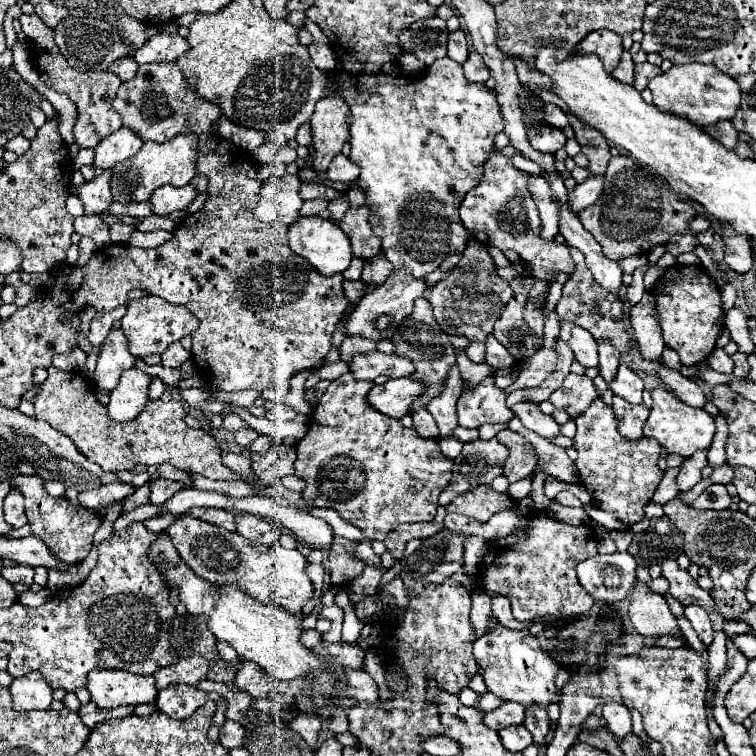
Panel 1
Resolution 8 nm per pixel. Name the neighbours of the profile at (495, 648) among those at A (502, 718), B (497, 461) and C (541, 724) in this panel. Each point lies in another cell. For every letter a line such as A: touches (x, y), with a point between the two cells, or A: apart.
A: touches (515, 702)
B: apart
C: touches (536, 705)

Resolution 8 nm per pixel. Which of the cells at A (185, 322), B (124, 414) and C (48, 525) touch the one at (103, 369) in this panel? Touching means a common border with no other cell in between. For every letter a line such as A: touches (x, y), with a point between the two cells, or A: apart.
A: touches (127, 342)
B: touches (120, 377)
C: apart

